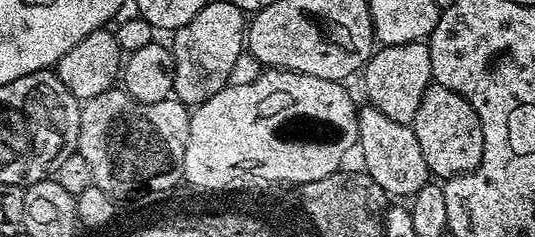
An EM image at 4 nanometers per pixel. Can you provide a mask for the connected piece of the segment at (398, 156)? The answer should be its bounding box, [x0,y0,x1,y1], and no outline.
[358,106,432,198]

